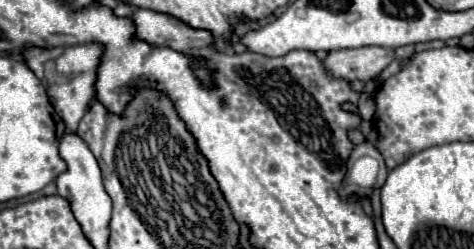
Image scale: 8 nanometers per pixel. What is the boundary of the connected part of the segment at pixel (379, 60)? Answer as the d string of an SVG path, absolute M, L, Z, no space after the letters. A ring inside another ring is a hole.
M359 47L331 51L325 59L331 75L347 81L369 81L377 77L395 59L395 49L387 47Z

